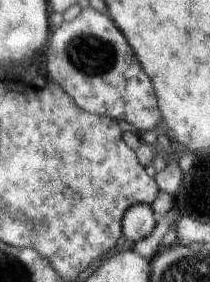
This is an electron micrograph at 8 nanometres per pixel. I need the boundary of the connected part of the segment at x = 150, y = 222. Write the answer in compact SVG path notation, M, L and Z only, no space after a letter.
M142 202L131 206L124 213L121 220L121 234L127 243L133 244L150 236L155 223L154 211L151 206Z

